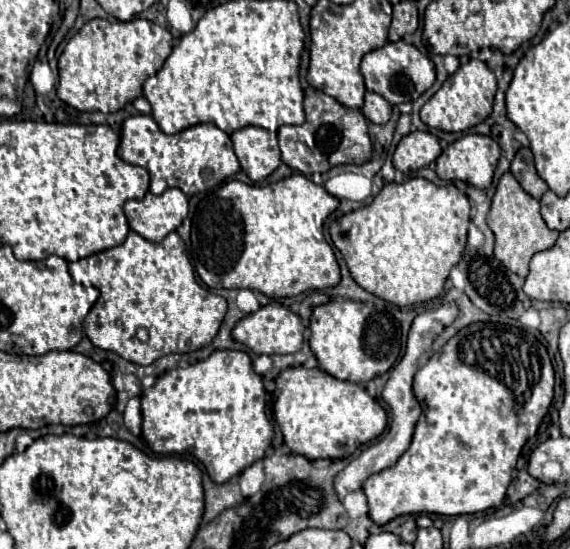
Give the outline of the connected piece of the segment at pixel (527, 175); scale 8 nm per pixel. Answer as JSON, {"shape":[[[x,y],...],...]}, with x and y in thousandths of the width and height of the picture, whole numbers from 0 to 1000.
{"shape":[[[914,270],[900,295],[896,295],[896,317],[907,324],[907,332],[918,339],[921,350],[928,350],[935,361],[949,361],[963,339],[946,324],[939,299],[935,299],[935,281],[928,270]]]}

